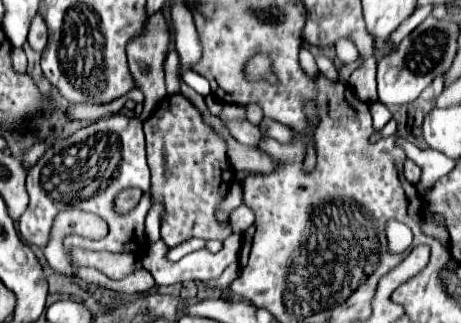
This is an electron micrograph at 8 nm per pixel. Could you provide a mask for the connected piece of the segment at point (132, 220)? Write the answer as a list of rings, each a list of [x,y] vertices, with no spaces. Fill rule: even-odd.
[[[111,115],[107,119],[99,119],[97,123],[79,129],[71,137],[55,141],[43,153],[43,157],[33,165],[33,169],[29,169],[27,173],[29,207],[19,219],[19,233],[25,243],[33,243],[45,249],[57,213],[75,207],[81,211],[91,211],[101,219],[105,219],[109,225],[109,235],[101,241],[89,241],[83,237],[65,237],[63,243],[67,243],[67,251],[71,247],[109,251],[109,253],[131,251],[137,257],[137,249],[131,249],[127,245],[135,241],[135,237],[139,237],[135,241],[139,247],[145,245],[141,233],[145,233],[143,223],[151,207],[149,185],[151,185],[151,173],[145,159],[145,137],[141,121],[137,117],[127,117],[127,115]],[[125,187],[139,187],[143,191],[143,197],[131,213],[117,215],[113,211],[113,197]]]

